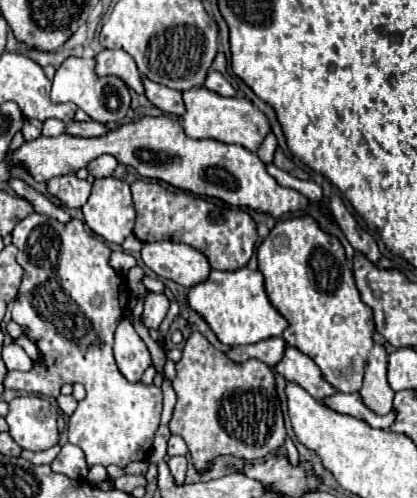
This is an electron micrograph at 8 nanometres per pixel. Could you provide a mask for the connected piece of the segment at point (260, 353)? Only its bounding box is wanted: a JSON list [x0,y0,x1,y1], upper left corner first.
[227,337,287,367]

